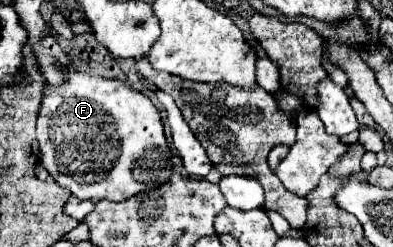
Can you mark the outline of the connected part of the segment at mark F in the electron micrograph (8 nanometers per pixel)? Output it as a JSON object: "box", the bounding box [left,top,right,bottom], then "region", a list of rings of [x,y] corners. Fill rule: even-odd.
{"box":[37,75,171,201],"region":[[[67,75],[59,87],[43,85],[43,101],[37,117],[39,159],[51,177],[79,199],[125,201],[141,191],[163,185],[171,175],[171,149],[167,145],[161,113],[149,97],[121,81],[95,75]]]}

